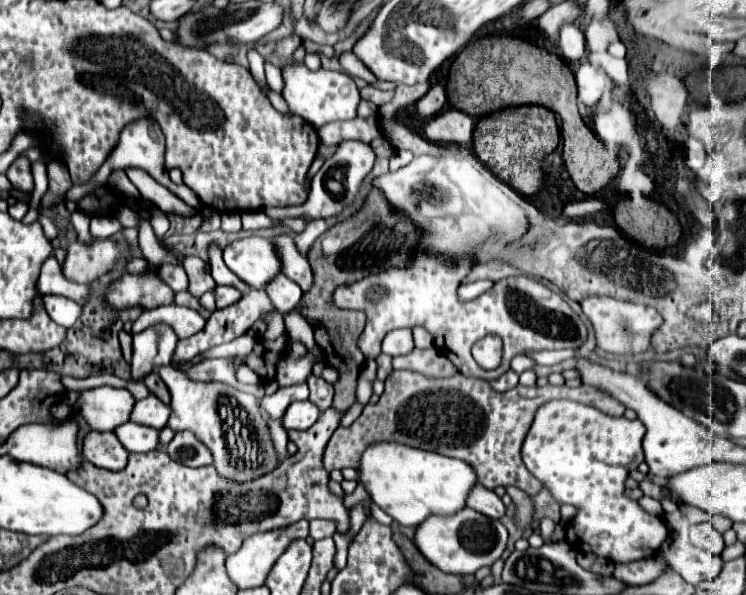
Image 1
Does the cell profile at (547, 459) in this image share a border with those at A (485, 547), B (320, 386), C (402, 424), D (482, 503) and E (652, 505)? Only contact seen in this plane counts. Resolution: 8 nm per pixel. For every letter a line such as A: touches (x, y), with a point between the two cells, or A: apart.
A: apart
B: apart
C: touches (533, 418)
D: apart
E: touches (647, 511)

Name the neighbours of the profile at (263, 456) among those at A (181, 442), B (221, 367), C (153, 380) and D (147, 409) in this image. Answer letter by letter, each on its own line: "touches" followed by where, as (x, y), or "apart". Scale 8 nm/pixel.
A: touches (200, 441)
B: touches (210, 380)
C: touches (165, 384)
D: touches (170, 414)

